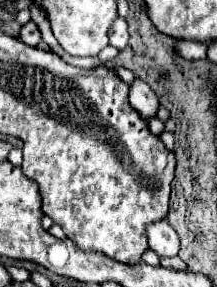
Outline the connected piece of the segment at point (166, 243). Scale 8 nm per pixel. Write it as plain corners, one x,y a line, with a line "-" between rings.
167,220
147,226
147,236
149,236
149,248
155,250
159,256
177,256
179,236
169,226

